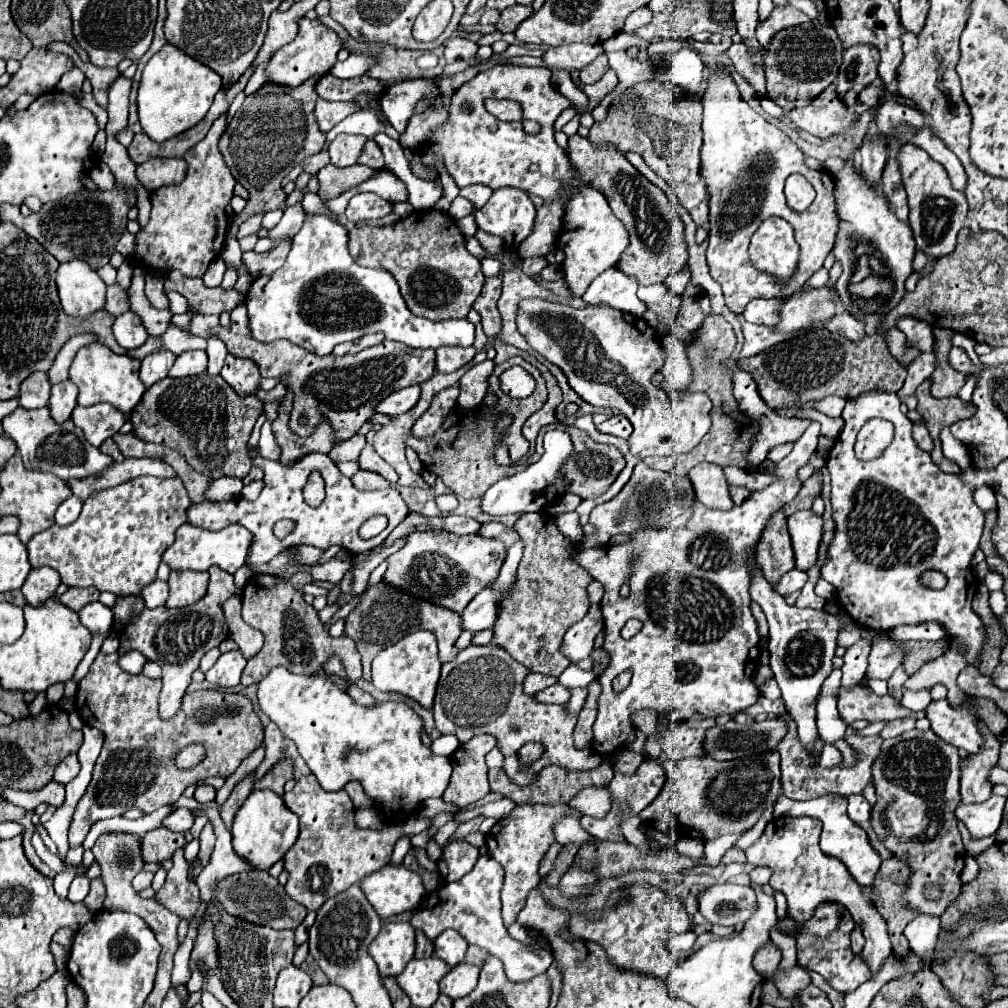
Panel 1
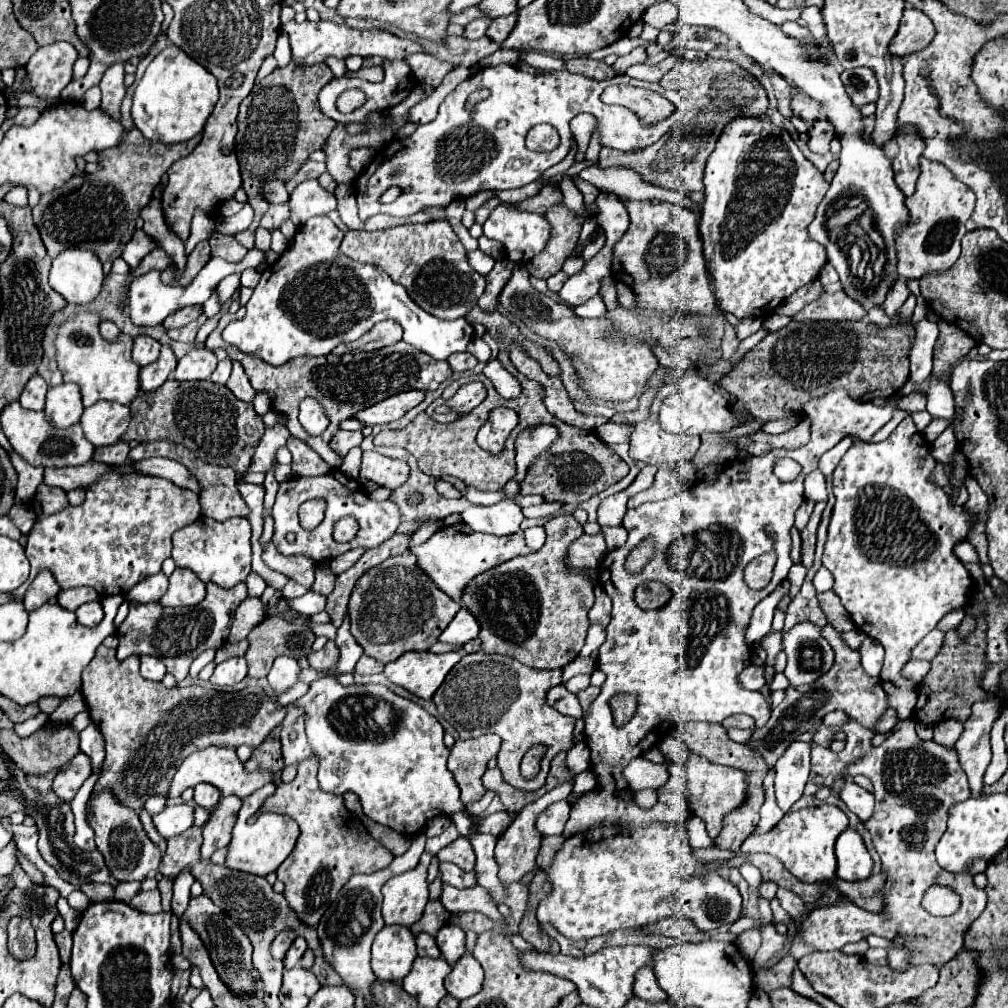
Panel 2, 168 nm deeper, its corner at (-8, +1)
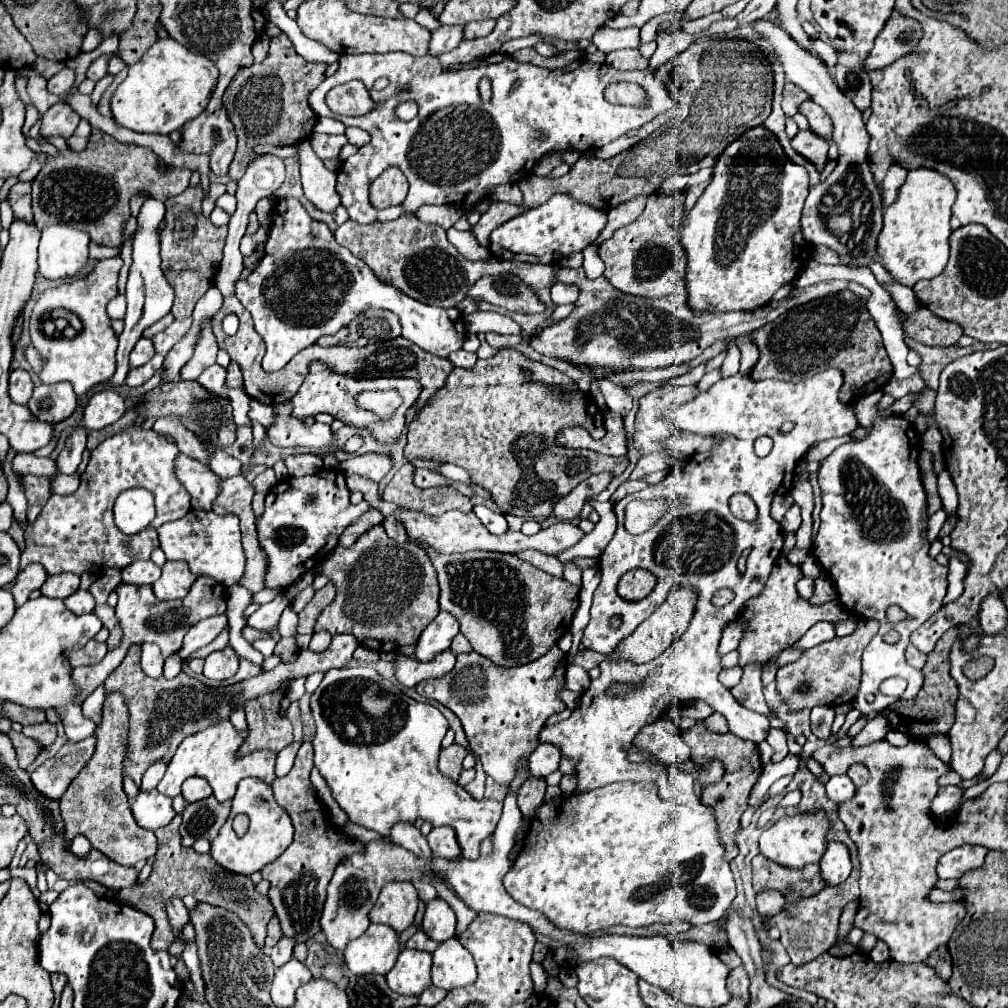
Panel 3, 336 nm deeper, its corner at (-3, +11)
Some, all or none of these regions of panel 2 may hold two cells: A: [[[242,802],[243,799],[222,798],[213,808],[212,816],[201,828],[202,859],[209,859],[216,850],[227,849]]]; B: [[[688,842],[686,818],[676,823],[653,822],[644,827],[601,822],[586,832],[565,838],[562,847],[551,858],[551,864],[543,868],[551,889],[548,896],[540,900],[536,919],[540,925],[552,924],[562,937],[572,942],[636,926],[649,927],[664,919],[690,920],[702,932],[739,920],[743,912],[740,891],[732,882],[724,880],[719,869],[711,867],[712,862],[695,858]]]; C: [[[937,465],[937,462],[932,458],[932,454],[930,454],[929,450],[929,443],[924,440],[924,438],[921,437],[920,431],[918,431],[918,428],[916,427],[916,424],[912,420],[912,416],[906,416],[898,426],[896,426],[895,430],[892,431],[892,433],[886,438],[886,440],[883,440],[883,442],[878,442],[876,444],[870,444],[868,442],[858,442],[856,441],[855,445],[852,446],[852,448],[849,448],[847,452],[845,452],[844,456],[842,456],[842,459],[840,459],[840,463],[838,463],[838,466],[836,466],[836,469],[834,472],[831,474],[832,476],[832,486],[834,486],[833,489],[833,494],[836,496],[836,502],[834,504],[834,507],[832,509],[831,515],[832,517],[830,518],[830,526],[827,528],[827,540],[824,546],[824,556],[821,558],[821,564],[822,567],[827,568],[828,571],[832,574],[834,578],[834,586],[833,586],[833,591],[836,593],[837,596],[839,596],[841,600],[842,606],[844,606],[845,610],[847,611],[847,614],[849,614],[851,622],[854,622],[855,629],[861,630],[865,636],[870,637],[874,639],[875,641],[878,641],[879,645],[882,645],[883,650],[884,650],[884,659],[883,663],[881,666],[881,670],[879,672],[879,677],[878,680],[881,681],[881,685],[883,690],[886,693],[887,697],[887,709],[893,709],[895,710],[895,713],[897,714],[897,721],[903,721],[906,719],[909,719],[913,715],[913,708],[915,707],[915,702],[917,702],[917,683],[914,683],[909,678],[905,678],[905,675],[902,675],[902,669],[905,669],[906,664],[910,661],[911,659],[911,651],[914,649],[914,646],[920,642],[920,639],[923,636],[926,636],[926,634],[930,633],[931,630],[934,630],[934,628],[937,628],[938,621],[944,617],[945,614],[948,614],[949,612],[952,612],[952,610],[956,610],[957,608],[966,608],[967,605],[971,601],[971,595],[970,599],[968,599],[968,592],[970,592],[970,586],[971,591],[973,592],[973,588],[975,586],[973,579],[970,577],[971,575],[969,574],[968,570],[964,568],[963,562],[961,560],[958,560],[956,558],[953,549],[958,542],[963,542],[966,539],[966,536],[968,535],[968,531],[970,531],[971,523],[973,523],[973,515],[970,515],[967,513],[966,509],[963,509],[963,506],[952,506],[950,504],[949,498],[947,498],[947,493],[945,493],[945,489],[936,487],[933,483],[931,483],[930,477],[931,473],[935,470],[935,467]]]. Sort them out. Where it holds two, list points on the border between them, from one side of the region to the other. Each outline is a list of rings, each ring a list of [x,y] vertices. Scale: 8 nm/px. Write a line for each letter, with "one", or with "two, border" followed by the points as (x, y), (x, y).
A: one
B: one
C: one

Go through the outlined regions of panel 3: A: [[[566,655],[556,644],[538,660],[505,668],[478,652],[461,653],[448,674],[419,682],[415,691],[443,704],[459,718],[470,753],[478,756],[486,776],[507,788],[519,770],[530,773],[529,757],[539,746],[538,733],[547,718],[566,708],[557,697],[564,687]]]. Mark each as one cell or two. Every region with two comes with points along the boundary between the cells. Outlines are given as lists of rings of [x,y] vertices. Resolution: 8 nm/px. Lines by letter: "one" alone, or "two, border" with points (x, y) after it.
A: one

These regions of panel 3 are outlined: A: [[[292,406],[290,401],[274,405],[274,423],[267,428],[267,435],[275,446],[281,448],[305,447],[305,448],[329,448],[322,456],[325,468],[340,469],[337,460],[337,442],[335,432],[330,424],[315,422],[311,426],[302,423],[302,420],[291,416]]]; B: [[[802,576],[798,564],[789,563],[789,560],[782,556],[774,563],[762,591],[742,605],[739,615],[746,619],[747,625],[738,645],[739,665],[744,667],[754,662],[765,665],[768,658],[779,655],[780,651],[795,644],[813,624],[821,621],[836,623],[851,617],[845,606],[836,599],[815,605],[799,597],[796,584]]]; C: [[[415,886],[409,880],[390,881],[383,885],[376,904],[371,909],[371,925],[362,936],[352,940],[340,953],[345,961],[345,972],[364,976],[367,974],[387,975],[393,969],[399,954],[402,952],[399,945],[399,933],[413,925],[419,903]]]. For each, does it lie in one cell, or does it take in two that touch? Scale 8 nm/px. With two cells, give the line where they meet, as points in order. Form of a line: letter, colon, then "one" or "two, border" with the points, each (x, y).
A: one
B: one
C: two, border (372, 923), (385, 923), (398, 933)

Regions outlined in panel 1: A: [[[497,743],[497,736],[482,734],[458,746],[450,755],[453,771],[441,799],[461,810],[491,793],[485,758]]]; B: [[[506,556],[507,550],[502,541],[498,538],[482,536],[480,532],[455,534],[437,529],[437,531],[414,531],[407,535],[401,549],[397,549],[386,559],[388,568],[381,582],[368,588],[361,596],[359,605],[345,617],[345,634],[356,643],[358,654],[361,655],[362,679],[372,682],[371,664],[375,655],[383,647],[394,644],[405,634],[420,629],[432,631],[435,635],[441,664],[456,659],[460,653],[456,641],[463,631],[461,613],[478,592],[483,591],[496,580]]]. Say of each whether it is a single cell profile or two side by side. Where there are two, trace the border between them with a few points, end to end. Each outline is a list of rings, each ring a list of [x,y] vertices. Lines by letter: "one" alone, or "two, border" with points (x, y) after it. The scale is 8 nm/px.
A: one
B: two, border (381, 582), (421, 598), (460, 614)

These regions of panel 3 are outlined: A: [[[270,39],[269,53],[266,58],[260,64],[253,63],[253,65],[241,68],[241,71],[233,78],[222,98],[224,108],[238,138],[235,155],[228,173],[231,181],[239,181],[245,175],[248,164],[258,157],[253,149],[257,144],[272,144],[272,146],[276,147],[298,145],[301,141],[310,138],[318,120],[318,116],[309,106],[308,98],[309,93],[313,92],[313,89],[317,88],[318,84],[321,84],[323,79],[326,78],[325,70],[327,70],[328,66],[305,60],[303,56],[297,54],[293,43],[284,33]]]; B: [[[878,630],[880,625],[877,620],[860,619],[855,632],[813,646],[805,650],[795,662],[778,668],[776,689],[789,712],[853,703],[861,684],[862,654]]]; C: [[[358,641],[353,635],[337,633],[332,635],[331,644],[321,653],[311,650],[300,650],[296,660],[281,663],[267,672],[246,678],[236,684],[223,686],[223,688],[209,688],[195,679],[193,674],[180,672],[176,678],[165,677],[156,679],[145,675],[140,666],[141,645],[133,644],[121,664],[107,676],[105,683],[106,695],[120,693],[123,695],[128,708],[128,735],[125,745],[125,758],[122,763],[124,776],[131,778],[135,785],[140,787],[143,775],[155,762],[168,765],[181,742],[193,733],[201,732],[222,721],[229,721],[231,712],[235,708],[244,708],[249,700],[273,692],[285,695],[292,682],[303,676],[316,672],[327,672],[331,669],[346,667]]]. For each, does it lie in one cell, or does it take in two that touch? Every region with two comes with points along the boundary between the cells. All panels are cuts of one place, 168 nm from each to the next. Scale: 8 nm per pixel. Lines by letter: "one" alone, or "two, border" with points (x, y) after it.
A: one
B: one
C: one

